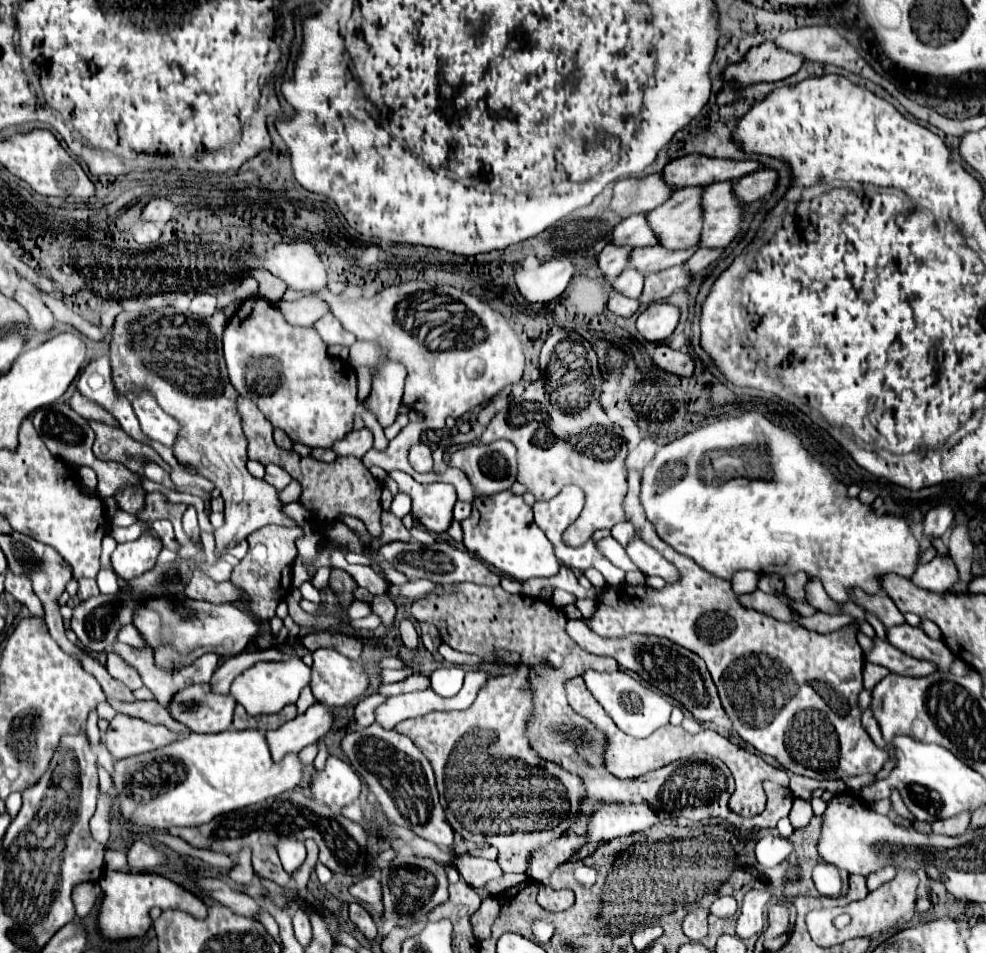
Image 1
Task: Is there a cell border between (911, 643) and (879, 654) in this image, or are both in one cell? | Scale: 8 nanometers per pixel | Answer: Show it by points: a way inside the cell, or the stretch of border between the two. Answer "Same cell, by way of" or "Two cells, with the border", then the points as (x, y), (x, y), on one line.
Two cells, with the border (886, 640), (893, 647), (897, 647), (897, 649), (911, 657), (936, 663), (938, 670)

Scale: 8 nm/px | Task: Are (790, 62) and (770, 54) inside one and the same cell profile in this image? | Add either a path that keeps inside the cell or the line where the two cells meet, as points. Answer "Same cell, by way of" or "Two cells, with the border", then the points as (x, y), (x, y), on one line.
Same cell, by way of (780, 57)

